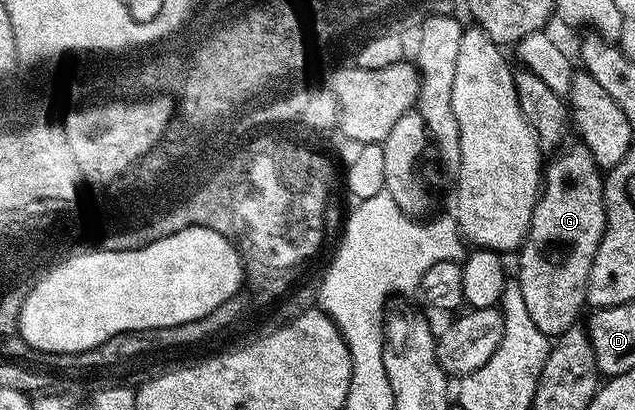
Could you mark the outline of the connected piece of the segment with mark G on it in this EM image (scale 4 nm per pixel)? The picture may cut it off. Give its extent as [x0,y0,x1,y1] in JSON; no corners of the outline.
[516,144,606,336]

